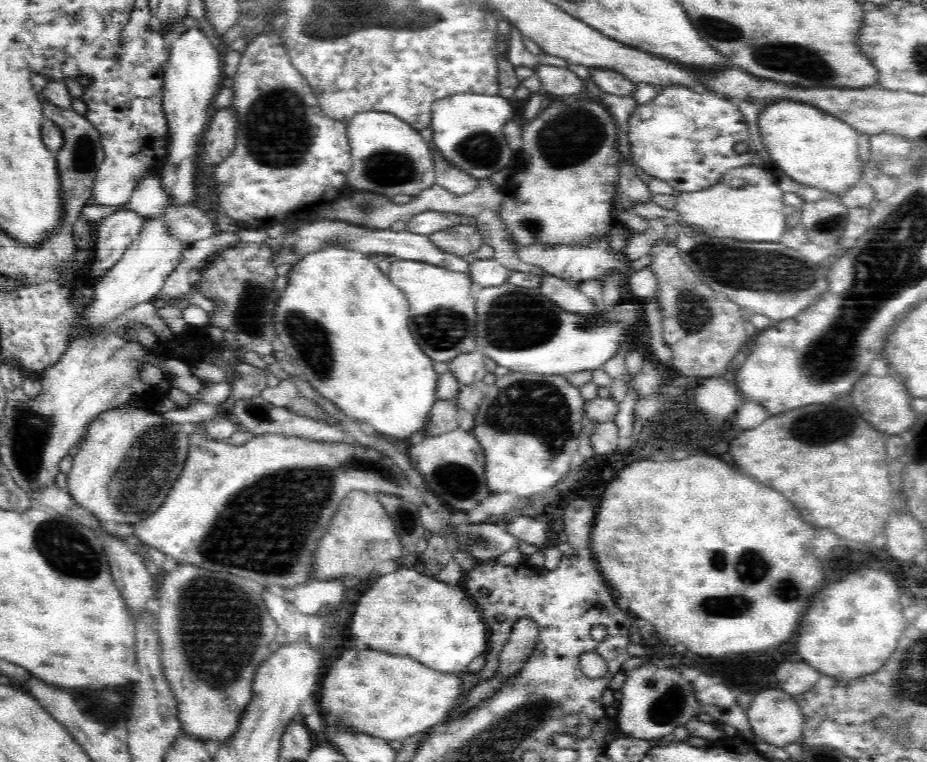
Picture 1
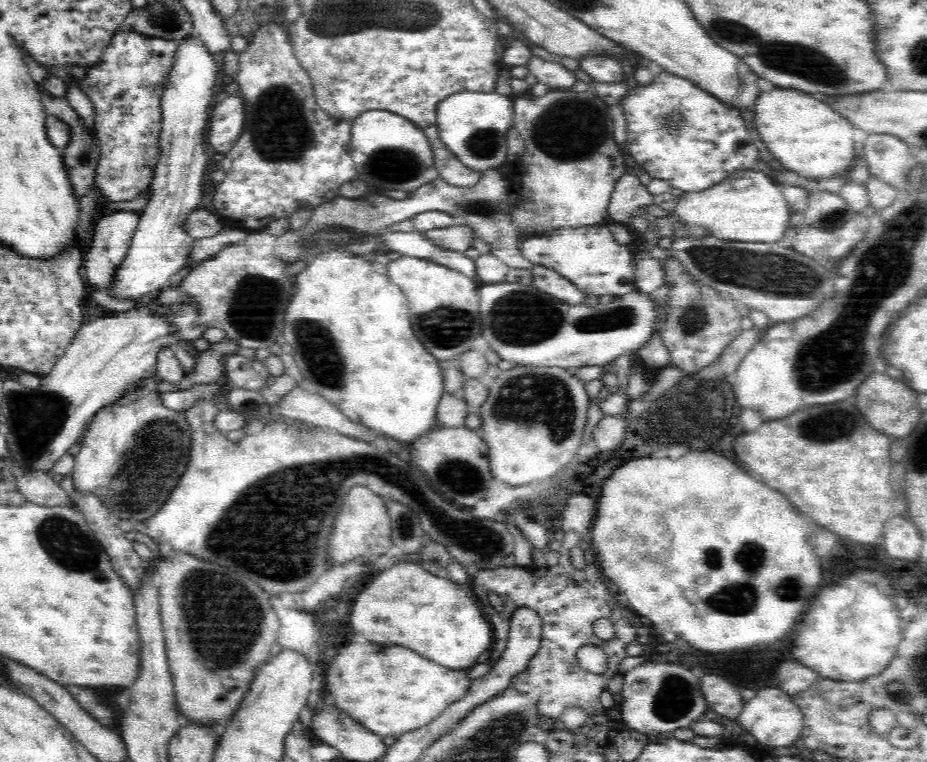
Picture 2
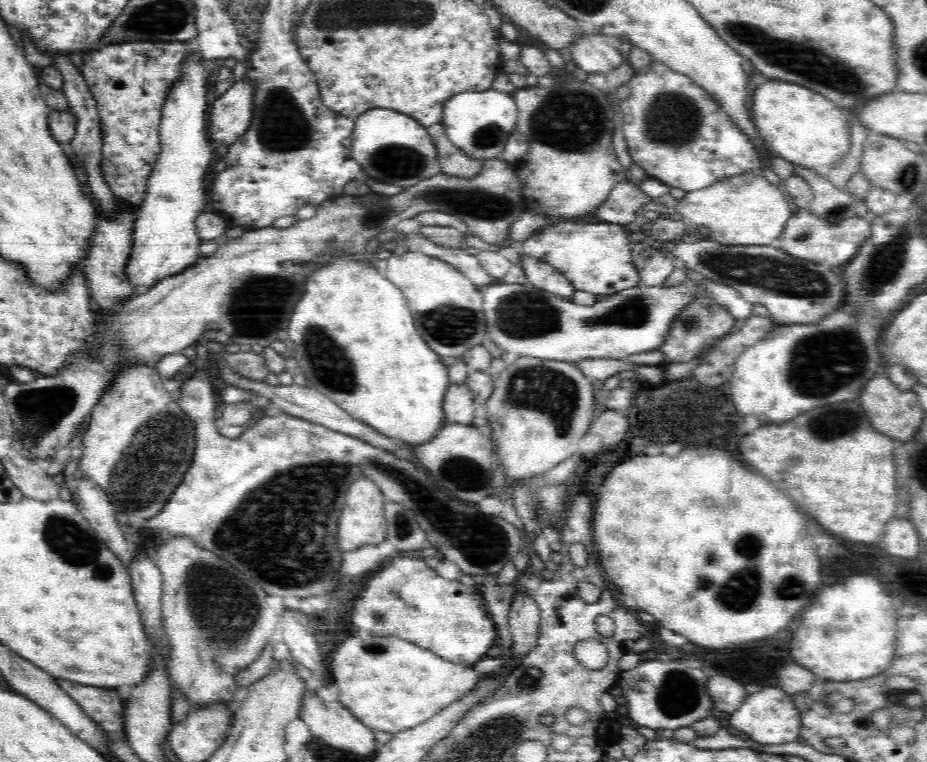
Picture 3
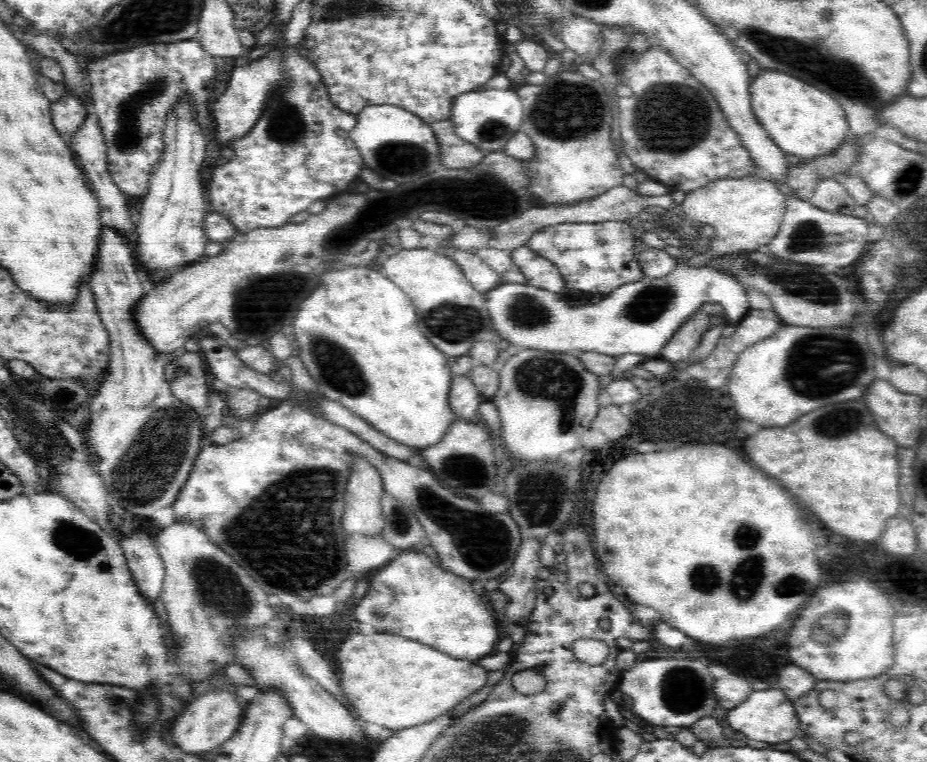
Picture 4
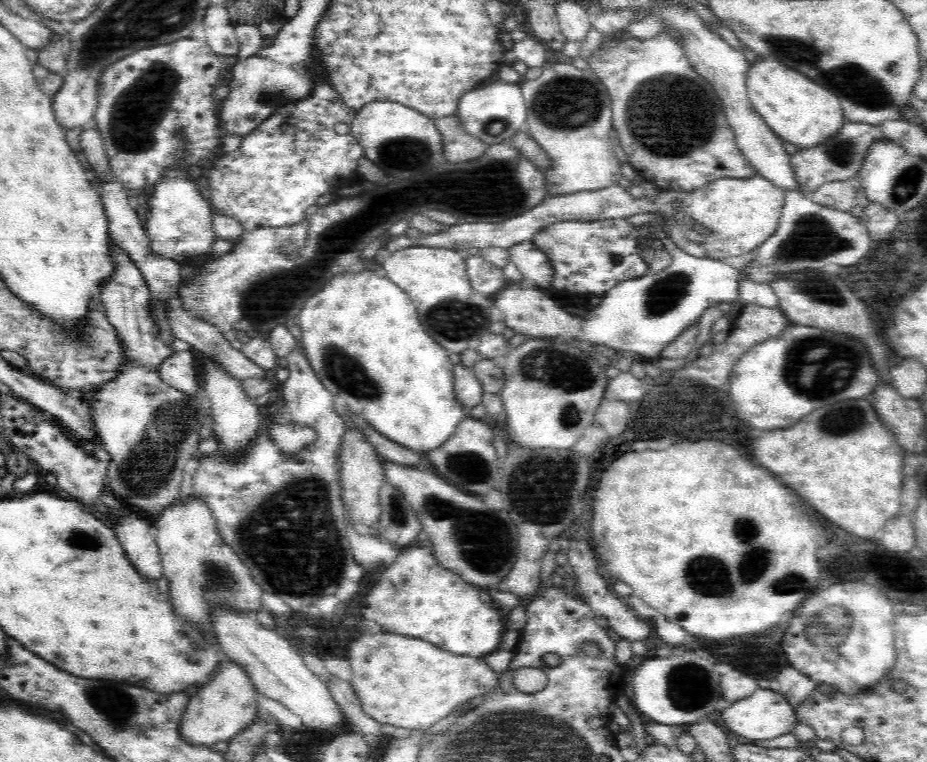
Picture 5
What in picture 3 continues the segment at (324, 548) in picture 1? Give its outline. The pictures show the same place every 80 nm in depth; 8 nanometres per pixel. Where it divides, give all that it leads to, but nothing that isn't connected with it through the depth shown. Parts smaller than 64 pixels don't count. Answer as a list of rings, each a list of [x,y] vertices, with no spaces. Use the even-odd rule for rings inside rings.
[[[359,475],[351,482],[345,495],[345,506],[341,510],[341,518],[338,521],[337,542],[340,551],[350,552],[366,544],[380,544],[386,539],[387,522],[384,512],[385,501],[381,489],[377,487],[376,481],[368,475]]]

